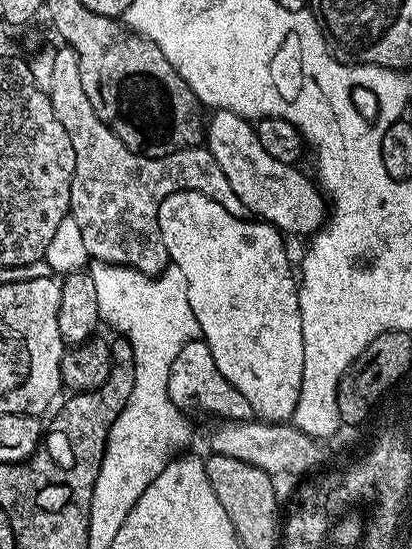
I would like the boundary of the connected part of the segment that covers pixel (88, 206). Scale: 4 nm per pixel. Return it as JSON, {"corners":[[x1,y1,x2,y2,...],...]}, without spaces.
{"corners":[[94,118,82,120,87,131,69,130,69,141,73,141,73,153,79,151,79,175,71,178,70,218,81,229,81,237,87,235,87,243,107,255,104,262,116,265,135,265,138,259,147,255,147,243,143,240,143,231,154,232,159,218,159,206,165,197,180,194,181,188,175,179,177,172,168,167,168,155,159,159,150,159,148,155,133,153,129,147,112,133,109,128,100,125]]}

